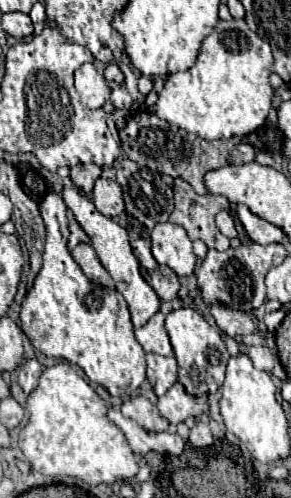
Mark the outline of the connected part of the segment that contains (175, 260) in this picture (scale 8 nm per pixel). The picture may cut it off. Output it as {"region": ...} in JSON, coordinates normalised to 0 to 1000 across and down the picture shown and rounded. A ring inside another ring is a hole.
{"region":[[[564,446],[522,462],[522,510],[543,530],[584,534],[612,554],[653,554],[674,534],[660,486],[625,454]]]}

